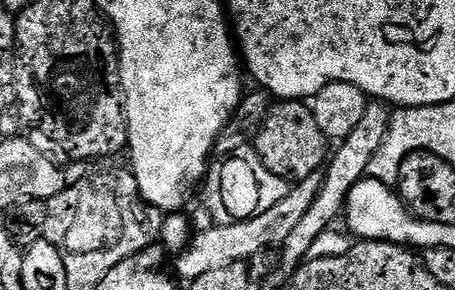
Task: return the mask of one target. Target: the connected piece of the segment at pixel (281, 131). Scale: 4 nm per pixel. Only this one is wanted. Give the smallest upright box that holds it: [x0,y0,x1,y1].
[254,100,330,182]

